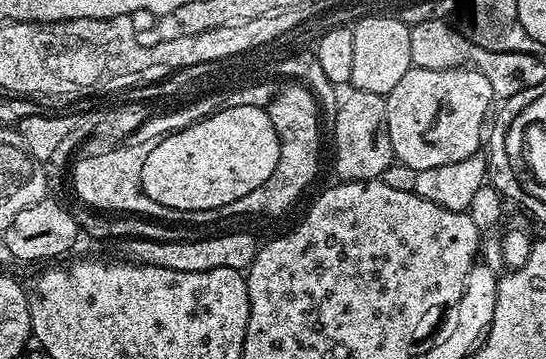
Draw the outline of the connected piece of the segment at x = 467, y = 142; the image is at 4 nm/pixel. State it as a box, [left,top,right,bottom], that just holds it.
[384,66,495,172]

